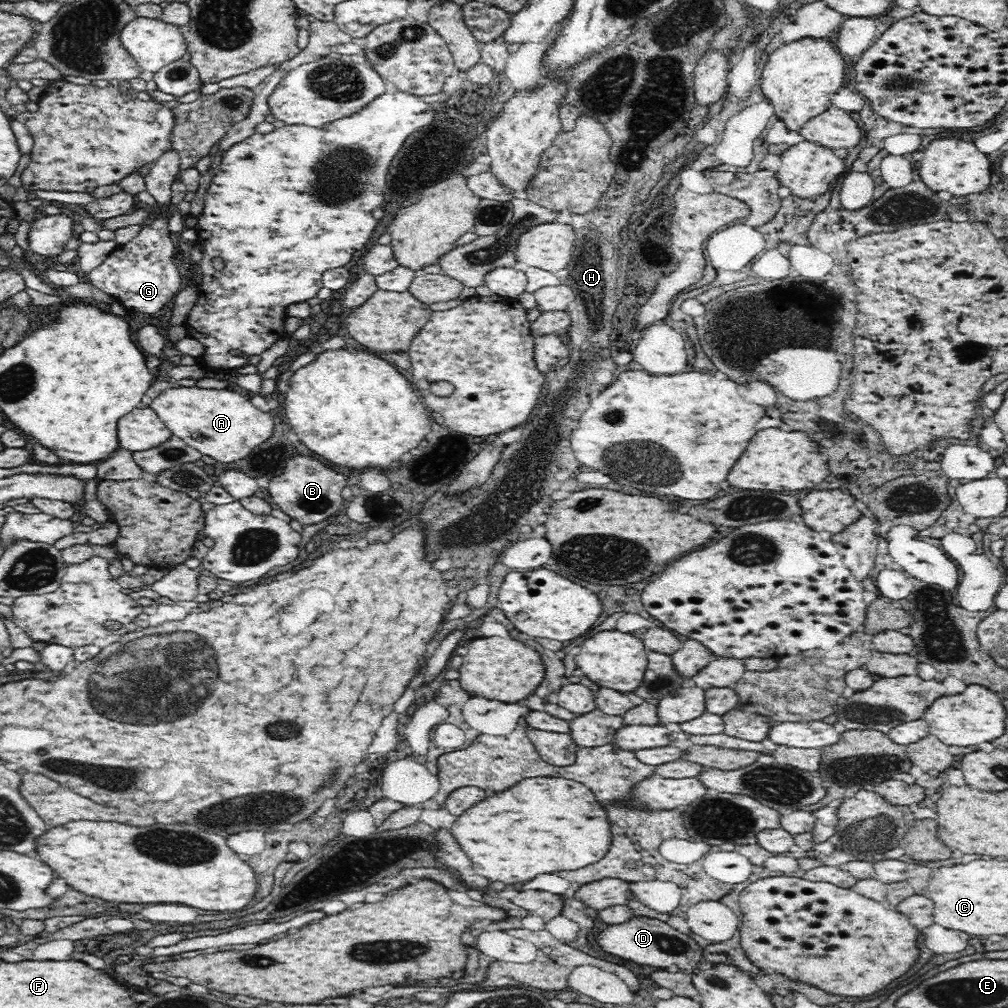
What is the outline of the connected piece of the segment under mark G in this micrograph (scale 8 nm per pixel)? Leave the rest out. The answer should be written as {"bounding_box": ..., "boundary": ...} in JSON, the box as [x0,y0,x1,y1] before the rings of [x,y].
{"bounding_box":[89,204,182,314],"boundary":[[[169,204],[166,216],[154,220],[152,224],[142,227],[137,237],[126,244],[118,246],[104,260],[100,267],[89,273],[90,282],[109,294],[114,300],[123,305],[129,313],[156,314],[160,312],[182,288],[182,276],[172,262],[174,244],[170,239],[168,220],[178,206]]]}

